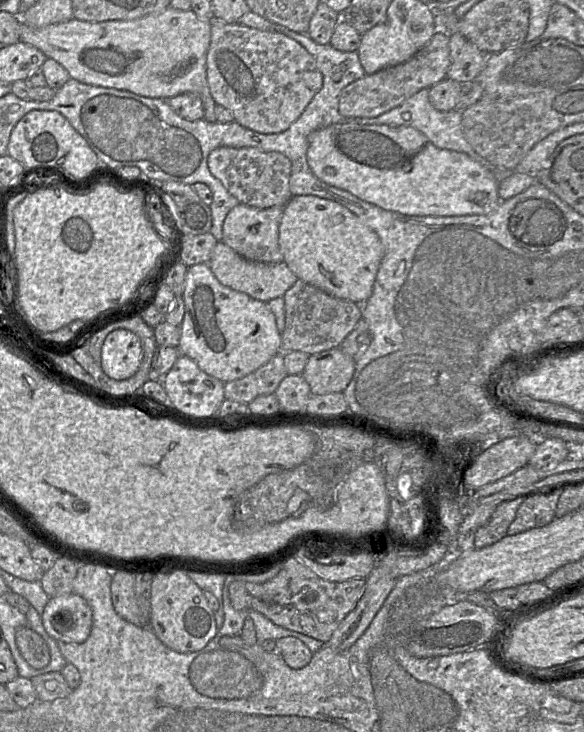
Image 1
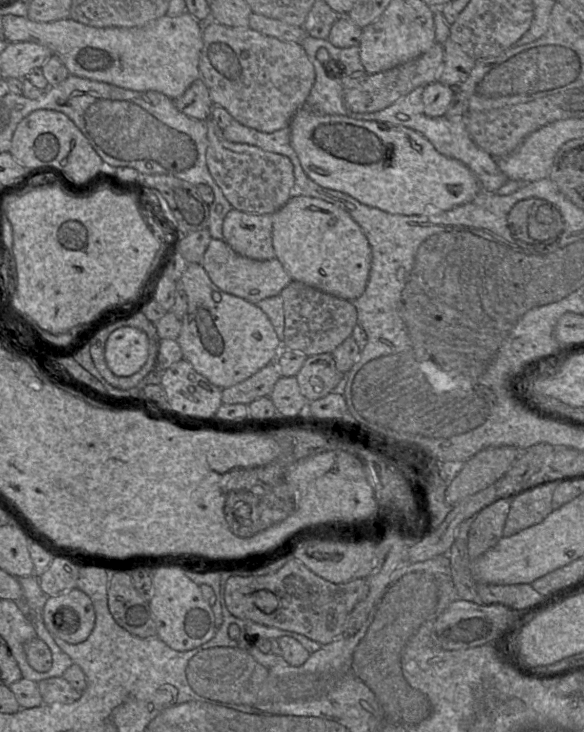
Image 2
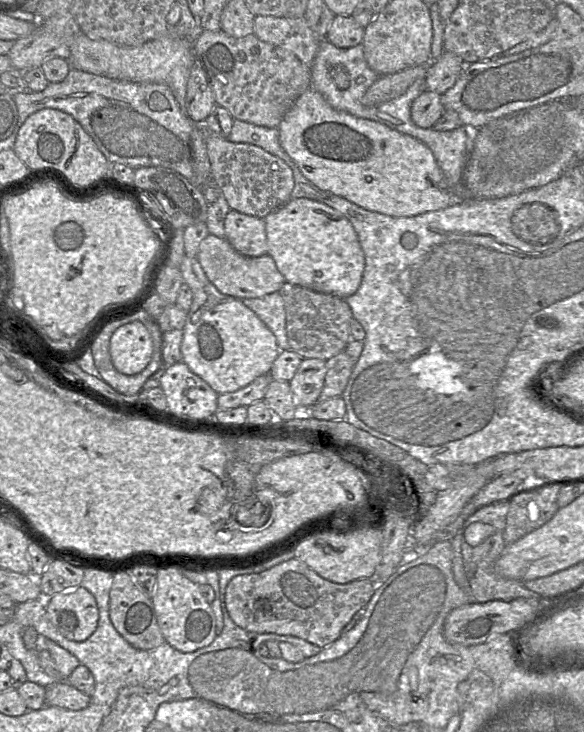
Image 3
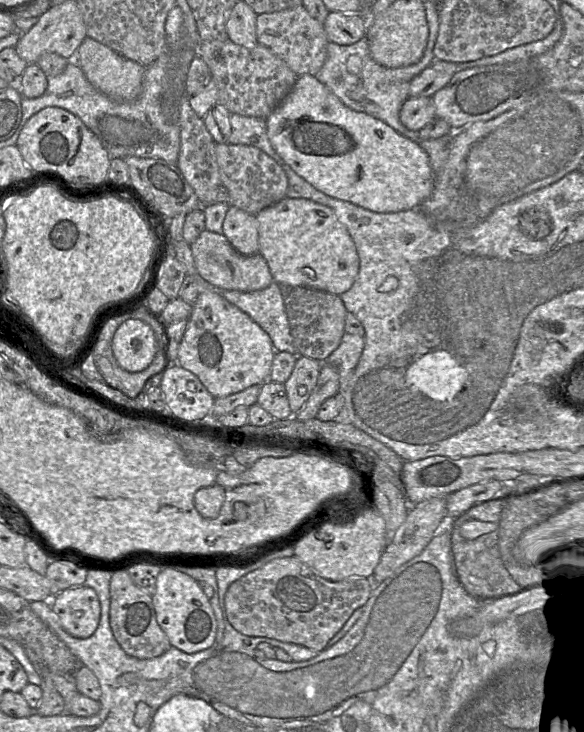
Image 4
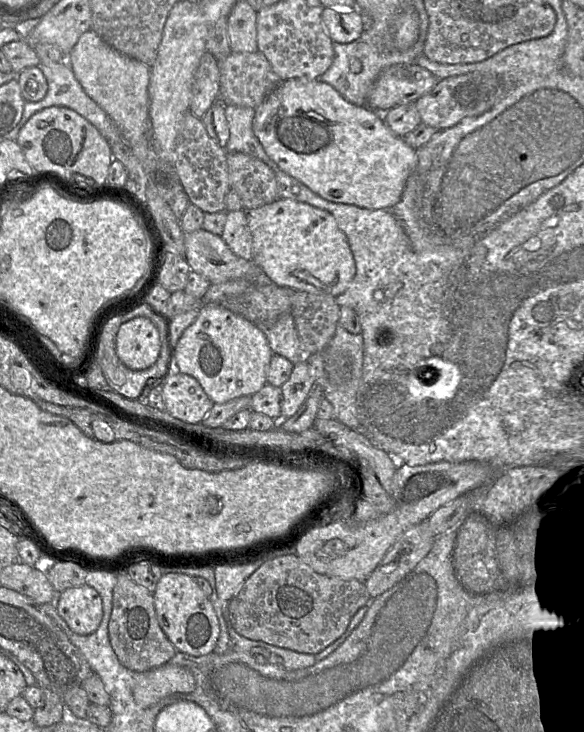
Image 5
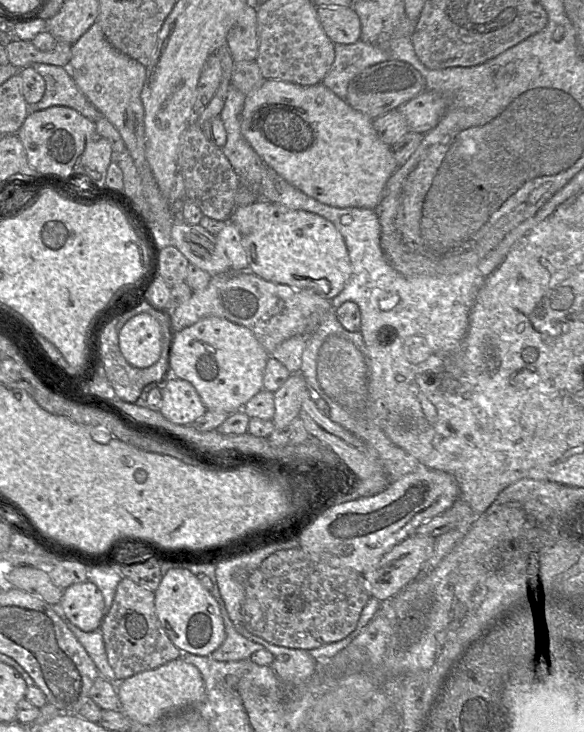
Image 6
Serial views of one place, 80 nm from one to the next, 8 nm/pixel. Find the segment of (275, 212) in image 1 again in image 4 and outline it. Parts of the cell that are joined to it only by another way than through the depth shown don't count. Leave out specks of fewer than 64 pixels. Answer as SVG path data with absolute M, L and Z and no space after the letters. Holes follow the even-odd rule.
M230 206L223 223L223 235L241 255L259 253L259 223L256 215Z

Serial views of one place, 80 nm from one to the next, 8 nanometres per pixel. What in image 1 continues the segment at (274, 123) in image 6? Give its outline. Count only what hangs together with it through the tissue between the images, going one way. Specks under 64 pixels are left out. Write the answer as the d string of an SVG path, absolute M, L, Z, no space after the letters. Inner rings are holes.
M348 121L313 132L307 162L317 178L385 210L407 216L485 215L502 201L490 169L467 154L440 149L412 127Z

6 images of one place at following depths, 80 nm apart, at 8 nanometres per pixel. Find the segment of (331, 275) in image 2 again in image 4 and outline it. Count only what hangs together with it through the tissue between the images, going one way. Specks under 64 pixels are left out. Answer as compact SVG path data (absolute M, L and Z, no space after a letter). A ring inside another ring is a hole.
M284 198L256 215L259 254L268 263L274 282L342 295L354 284L360 267L356 246L335 212L305 198Z

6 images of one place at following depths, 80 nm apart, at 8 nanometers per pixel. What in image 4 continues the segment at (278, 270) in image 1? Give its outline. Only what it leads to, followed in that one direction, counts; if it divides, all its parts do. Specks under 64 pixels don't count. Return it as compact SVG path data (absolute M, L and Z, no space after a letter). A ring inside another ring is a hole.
M204 230L191 244L191 250L198 273L216 290L251 292L265 289L274 282L268 263L262 255L241 255L223 234Z

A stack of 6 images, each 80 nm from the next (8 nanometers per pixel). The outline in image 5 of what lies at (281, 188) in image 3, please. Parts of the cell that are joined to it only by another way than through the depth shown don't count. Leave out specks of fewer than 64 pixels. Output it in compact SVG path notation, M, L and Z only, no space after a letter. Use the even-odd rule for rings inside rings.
M227 152L227 164L231 190L239 195L242 210L253 210L280 199L275 173L260 159Z

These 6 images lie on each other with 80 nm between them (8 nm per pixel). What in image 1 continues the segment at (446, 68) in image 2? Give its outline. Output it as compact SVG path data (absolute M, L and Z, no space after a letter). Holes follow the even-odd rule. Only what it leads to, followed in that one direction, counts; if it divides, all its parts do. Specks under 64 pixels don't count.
M460 33L451 34L449 37L450 67L446 78L466 83L477 80L485 68L487 57L473 43L469 42Z

